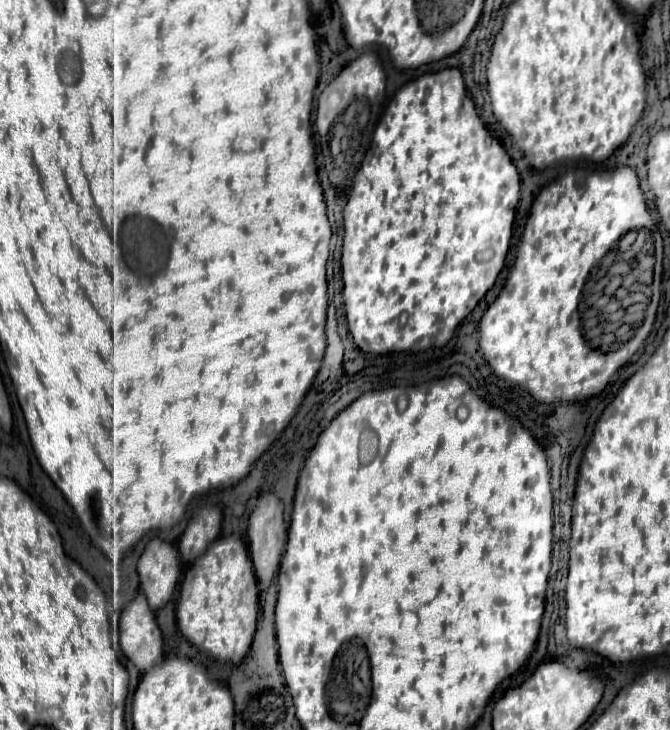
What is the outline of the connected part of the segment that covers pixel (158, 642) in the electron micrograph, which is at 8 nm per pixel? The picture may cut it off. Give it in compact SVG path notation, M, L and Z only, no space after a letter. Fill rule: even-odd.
M140 591L120 617L120 647L142 673L150 671L162 659L162 633Z

